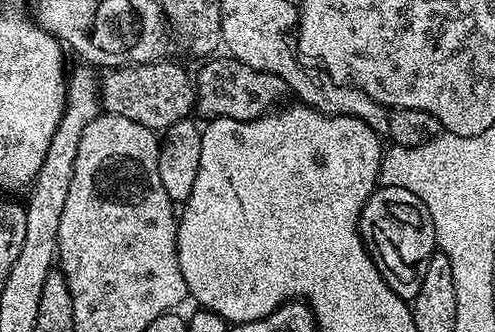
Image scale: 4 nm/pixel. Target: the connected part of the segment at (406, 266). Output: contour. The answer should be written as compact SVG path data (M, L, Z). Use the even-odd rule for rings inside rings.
M383 185L375 189L364 203L358 230L362 232L363 241L372 246L372 256L384 283L388 283L388 287L408 303L413 302L420 291L422 273L436 252L432 215L428 215L428 207L424 207L412 191L404 191L404 187Z

